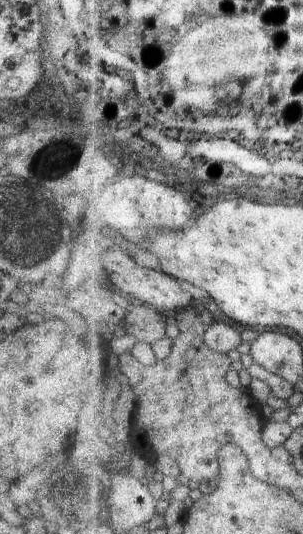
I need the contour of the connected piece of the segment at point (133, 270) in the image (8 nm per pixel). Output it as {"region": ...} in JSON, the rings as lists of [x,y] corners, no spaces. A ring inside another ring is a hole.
{"region":[[[115,249],[115,251],[111,251],[111,255],[107,255],[107,267],[109,267],[113,283],[121,291],[131,295],[131,301],[137,299],[138,303],[152,305],[160,311],[164,309],[167,311],[180,311],[196,304],[193,297],[191,297],[191,293],[181,289],[181,283],[177,283],[173,275],[165,275],[165,273],[147,269],[147,267],[139,265],[133,255],[129,255],[129,253],[121,251],[121,249]]]}

